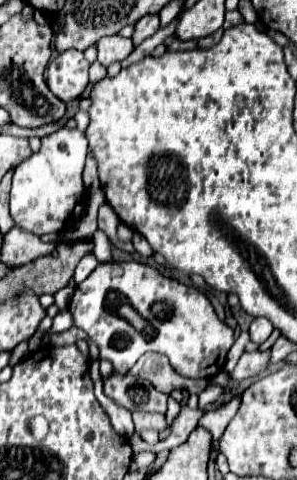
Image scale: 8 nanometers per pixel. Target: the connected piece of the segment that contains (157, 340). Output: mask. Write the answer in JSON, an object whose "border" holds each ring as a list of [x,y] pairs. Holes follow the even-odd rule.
{"border":[[[139,261],[97,265],[97,269],[77,285],[69,311],[75,325],[99,347],[99,357],[111,361],[117,373],[127,373],[143,353],[155,351],[167,355],[179,375],[209,379],[223,371],[227,351],[235,341],[233,329],[219,321],[205,293],[177,279],[163,277],[155,267]],[[123,301],[145,319],[141,331],[137,331],[125,317],[113,313],[113,305],[123,305]]]}

